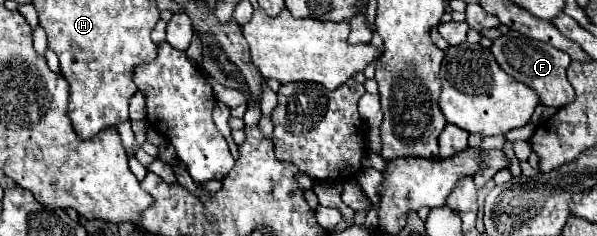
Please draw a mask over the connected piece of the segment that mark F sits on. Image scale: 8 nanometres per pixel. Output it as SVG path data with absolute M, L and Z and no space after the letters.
M508 31L506 35L500 35L496 41L492 41L490 47L492 55L496 57L498 65L512 75L514 79L518 79L520 83L532 87L538 95L542 105L546 107L564 107L570 101L574 101L574 89L566 79L566 69L570 65L570 55L536 39L528 39L526 35L520 35L516 31Z

